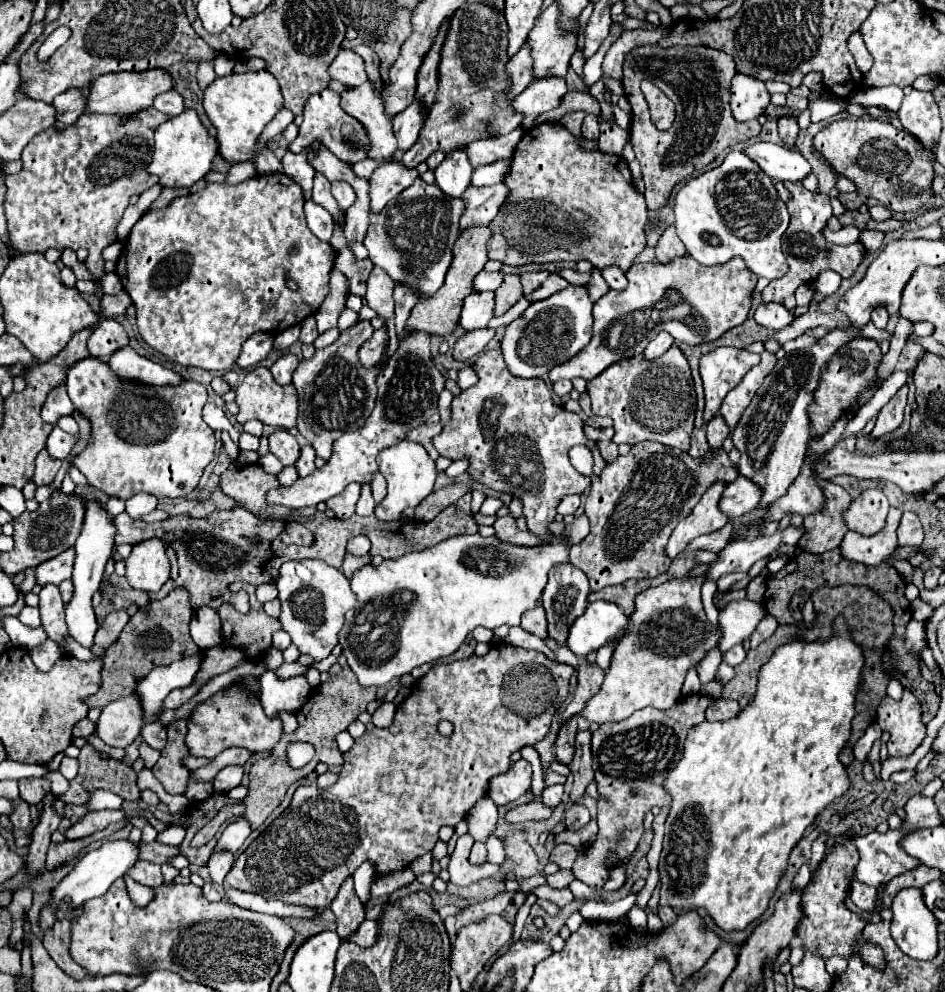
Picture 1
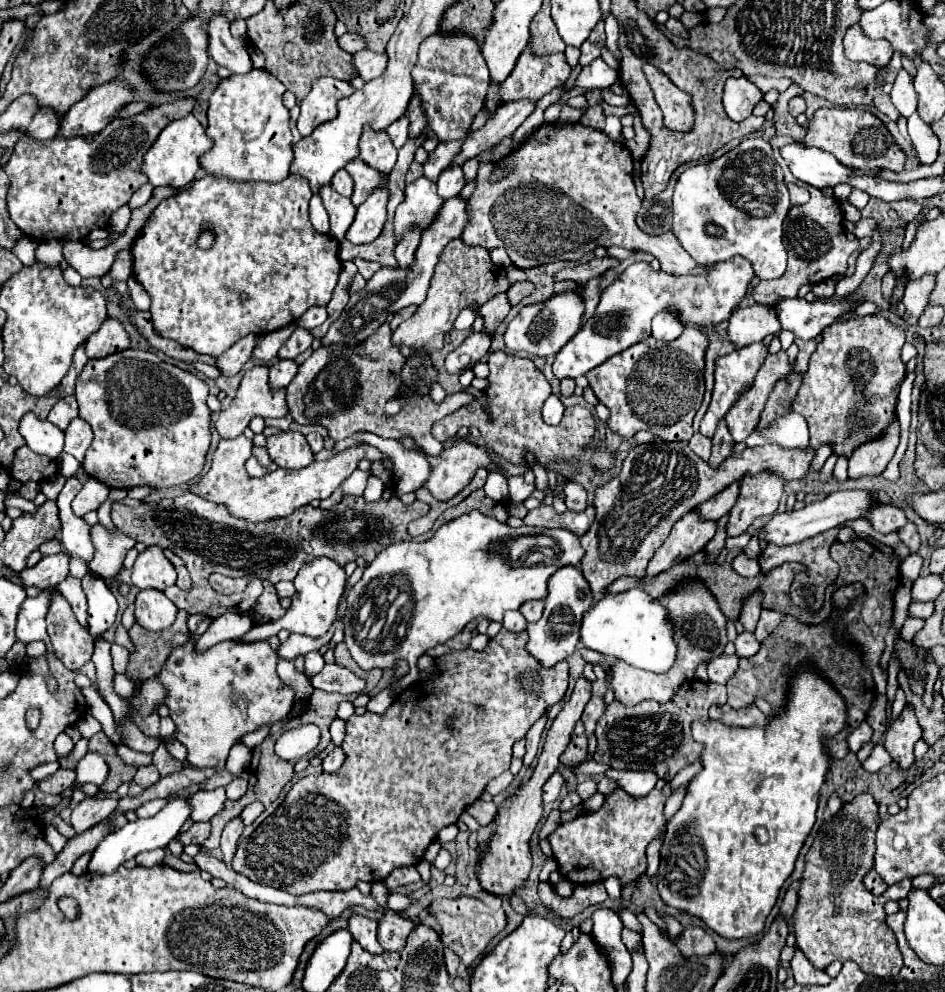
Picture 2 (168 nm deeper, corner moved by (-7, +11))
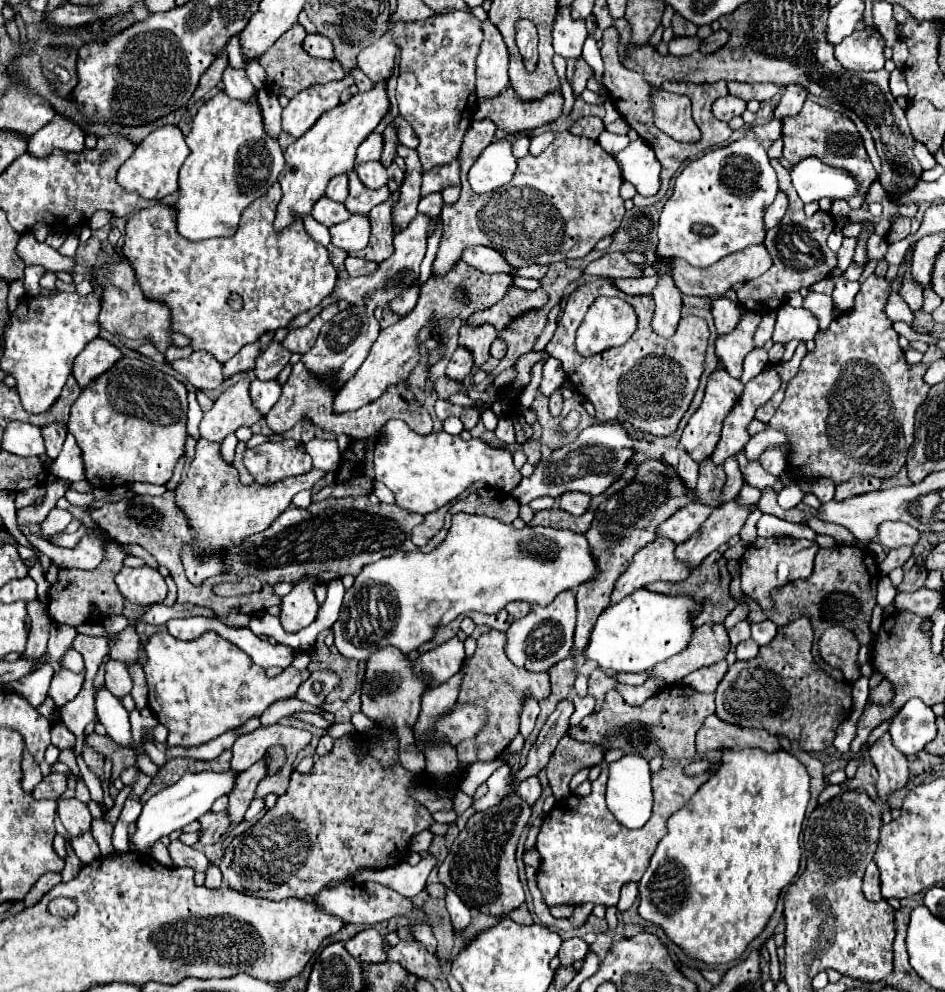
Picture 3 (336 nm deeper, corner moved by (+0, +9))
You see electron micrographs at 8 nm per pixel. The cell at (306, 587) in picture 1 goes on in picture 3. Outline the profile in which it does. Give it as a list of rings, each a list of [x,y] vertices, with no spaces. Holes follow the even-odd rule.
[[[302,578],[300,582],[296,582],[292,592],[282,598],[280,624],[286,632],[298,632],[314,622],[318,602],[312,590],[312,582],[312,578]]]

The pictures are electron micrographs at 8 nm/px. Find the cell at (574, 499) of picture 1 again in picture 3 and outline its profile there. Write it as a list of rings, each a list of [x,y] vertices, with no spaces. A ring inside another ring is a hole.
[[[568,492],[568,494],[558,498],[558,504],[560,504],[562,510],[566,510],[566,512],[570,512],[574,516],[582,516],[590,506],[590,496],[580,494],[580,492]]]

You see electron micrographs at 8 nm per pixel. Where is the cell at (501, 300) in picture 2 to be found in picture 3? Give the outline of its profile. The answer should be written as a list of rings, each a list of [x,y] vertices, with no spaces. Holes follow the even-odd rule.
[[[462,326],[460,328],[460,338],[458,338],[458,346],[466,348],[472,352],[474,356],[474,370],[478,370],[486,360],[488,360],[488,350],[490,344],[494,342],[496,332],[492,326],[478,326],[478,328],[470,328],[470,326]]]

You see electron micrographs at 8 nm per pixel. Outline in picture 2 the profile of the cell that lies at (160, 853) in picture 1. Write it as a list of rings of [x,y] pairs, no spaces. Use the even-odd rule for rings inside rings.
[[[195,822],[187,832],[181,832],[175,840],[181,842],[183,846],[187,846],[187,844],[197,844],[197,846],[201,846],[201,844],[207,840],[209,832],[211,832],[209,822]]]

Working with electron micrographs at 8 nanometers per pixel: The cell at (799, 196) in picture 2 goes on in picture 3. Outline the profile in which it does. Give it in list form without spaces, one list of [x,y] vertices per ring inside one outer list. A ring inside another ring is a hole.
[[[780,192],[780,194],[776,196],[776,200],[774,200],[774,202],[766,208],[766,214],[764,214],[764,224],[766,224],[766,230],[774,228],[774,226],[782,220],[782,216],[784,216],[786,208],[788,208],[788,198]]]

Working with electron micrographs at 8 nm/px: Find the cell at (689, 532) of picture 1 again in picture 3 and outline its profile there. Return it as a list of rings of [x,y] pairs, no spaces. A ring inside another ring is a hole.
[[[658,538],[648,546],[644,546],[642,550],[638,550],[628,570],[616,580],[610,602],[616,604],[622,598],[630,596],[634,590],[646,588],[648,584],[658,580],[666,580],[666,582],[686,580],[690,570],[682,562],[676,562],[674,548],[676,546],[672,546],[672,542]]]

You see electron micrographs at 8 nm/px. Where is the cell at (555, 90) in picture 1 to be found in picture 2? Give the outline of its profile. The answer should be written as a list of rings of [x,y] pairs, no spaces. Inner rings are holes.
[[[527,98],[499,106],[495,116],[491,116],[489,122],[479,132],[475,132],[475,136],[471,136],[471,140],[467,140],[467,144],[463,144],[463,152],[459,152],[455,162],[463,164],[467,158],[477,156],[481,152],[481,148],[497,144],[499,140],[503,140],[503,136],[509,136],[517,126],[523,124],[523,120],[535,108],[537,108],[537,100],[527,100]]]

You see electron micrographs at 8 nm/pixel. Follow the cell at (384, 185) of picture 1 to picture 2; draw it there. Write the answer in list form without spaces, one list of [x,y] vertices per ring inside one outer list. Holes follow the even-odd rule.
[[[379,174],[381,176],[381,184],[371,192],[371,196],[365,200],[363,206],[357,208],[357,216],[355,222],[351,224],[349,232],[347,232],[347,240],[351,240],[353,244],[369,244],[373,242],[385,222],[387,222],[387,202],[389,202],[389,176],[387,174]]]

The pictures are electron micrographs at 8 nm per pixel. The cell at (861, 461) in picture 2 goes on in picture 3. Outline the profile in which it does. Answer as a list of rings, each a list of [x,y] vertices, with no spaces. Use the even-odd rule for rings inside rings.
[[[864,476],[864,478],[852,478],[852,482],[846,482],[844,486],[836,486],[836,502],[842,502],[846,498],[852,496],[860,496],[860,494],[868,494],[868,492],[876,492],[880,490],[882,480],[872,478],[872,476]]]

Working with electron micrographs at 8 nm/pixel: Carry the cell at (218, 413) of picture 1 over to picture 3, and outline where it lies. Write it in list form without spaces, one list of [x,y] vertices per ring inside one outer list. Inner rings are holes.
[[[194,390],[188,392],[188,402],[190,402],[190,410],[187,412],[187,433],[198,442],[201,438],[198,424],[200,424],[200,418],[202,418],[202,410],[200,410],[200,406],[196,402]]]

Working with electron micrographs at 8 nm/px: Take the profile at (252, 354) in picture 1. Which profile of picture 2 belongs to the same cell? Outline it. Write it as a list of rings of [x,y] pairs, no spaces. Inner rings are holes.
[[[257,334],[245,336],[237,344],[233,344],[223,356],[219,356],[217,358],[217,368],[221,370],[221,374],[225,374],[227,378],[235,376],[241,370],[241,366],[253,356],[253,348],[255,348],[257,338],[259,338]]]

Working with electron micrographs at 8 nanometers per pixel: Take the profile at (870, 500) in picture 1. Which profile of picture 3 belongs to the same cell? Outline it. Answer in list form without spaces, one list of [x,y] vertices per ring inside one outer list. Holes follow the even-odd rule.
[[[884,522],[880,524],[878,540],[884,548],[900,548],[900,546],[914,546],[920,538],[920,532],[904,522]]]

